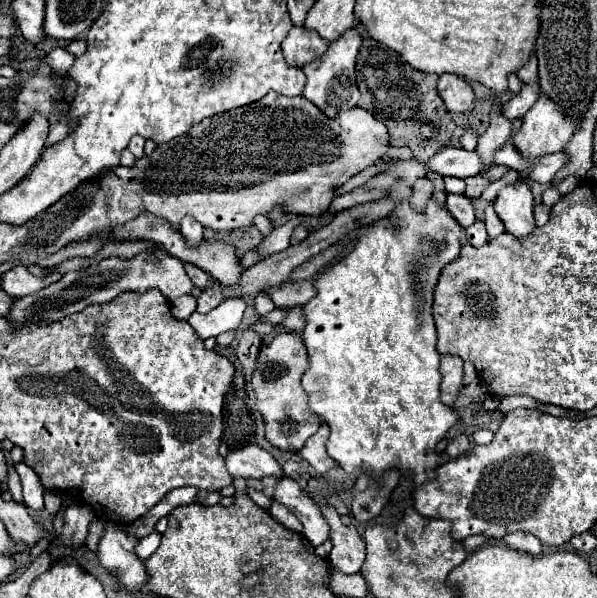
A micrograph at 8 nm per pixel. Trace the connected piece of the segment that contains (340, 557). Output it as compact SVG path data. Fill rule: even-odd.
M322 503L318 507L320 507L320 513L324 515L326 523L330 525L330 541L332 541L332 551L328 555L330 563L342 573L348 573L348 575L358 573L364 563L366 545L364 545L362 537L358 535L356 527L354 525L346 527L340 521L340 515L336 513L336 509L332 505Z

